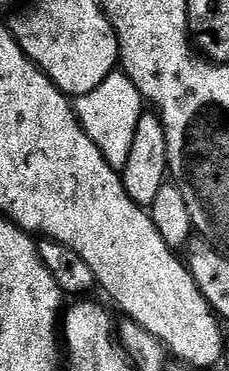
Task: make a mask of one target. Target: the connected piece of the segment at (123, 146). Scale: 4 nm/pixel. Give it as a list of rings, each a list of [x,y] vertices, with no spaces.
[[[119,70],[105,78],[105,82],[97,86],[97,90],[80,96],[77,100],[80,124],[107,159],[107,165],[116,170],[122,170],[125,162],[129,162],[129,150],[133,150],[133,136],[137,134],[137,124],[141,122],[144,111],[143,95],[137,90],[135,83]]]

